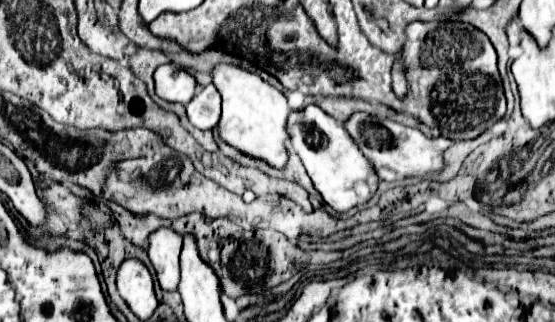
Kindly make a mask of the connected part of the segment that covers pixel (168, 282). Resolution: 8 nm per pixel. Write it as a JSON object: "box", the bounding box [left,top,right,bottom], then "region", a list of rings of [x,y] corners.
{"box":[150,228,180,292],"region":[[[160,228],[150,236],[150,262],[156,270],[160,288],[176,292],[180,284],[180,234],[170,228]]]}

